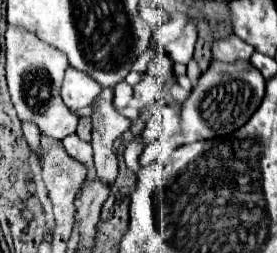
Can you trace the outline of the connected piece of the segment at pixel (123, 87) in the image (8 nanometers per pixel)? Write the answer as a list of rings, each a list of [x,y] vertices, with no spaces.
[[[119,82],[119,84],[115,86],[113,106],[115,106],[115,108],[125,108],[125,106],[129,106],[131,98],[133,98],[133,88],[131,88],[127,82]]]

